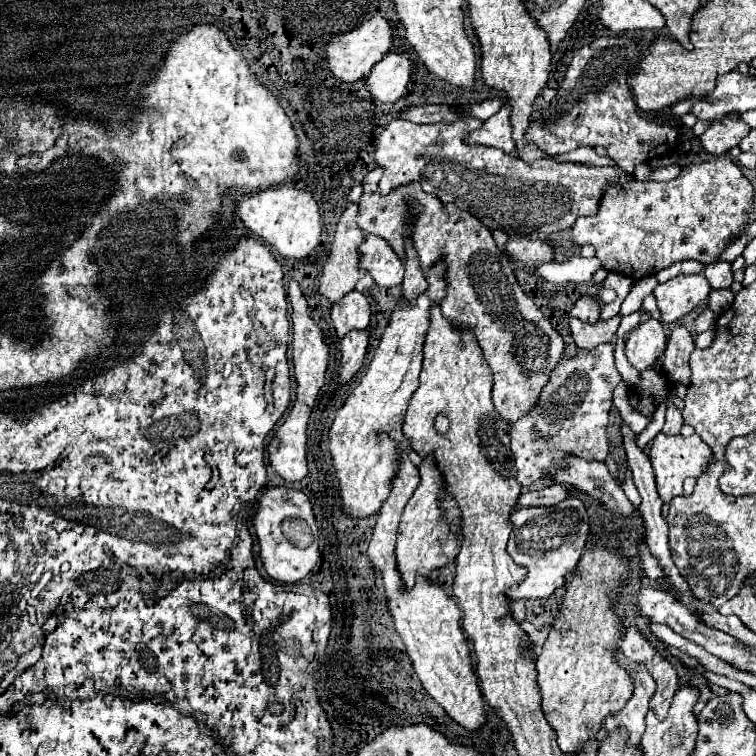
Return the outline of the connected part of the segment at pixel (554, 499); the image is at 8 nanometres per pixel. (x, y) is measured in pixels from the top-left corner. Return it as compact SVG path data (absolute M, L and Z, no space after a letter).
M551 485L545 487L541 491L525 491L517 497L517 505L515 509L521 507L553 507L557 503L561 503L567 497L567 489L563 485Z

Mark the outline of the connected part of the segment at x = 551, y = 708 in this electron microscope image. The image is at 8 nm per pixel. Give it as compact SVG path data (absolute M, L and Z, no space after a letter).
M593 545L591 549L585 549L579 565L566 579L566 593L559 609L559 617L553 629L549 631L547 643L543 645L543 653L535 661L543 713L549 725L557 731L557 743L561 751L567 755L577 755L581 747L589 739L593 739L597 731L603 727L603 719L623 709L623 705L633 695L633 681L629 673L623 667L619 667L613 657L613 647L623 637L623 625L615 613L613 599L617 599L619 589L625 587L627 583L627 567L629 563L625 559L621 559L617 553L601 545Z

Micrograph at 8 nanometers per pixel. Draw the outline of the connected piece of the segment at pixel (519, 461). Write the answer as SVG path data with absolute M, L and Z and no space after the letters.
M603 343L587 353L579 351L575 357L561 359L557 363L535 403L535 409L511 423L507 429L521 487L529 487L533 481L555 475L565 467L563 461L569 455L577 455L587 461L605 461L609 451L605 427L613 405L611 393L617 383L621 383L621 375L615 367L611 343Z

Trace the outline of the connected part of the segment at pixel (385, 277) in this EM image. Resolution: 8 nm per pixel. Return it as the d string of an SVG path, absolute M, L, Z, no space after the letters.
M365 235L363 245L359 245L359 269L365 269L379 287L397 287L401 285L401 279L403 279L403 261L381 237Z

